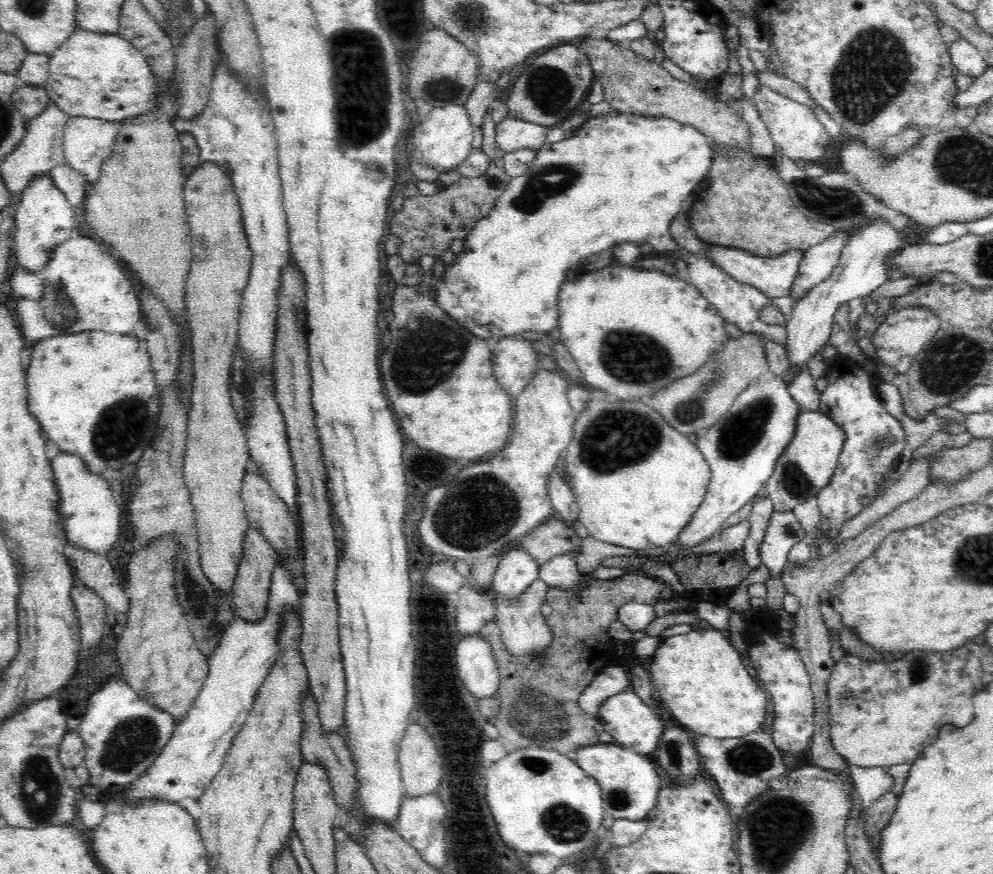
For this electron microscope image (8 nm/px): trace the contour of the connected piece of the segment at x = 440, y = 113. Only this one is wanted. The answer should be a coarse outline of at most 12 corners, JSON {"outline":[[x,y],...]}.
{"outline":[[433,107],[413,128],[426,164],[456,169],[472,150],[465,107]]}

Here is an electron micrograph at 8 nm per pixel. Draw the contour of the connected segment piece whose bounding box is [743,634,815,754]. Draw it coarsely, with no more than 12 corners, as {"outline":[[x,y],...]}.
{"outline":[[762,635],[749,661],[774,703],[783,754],[812,746],[814,695],[800,653]]}

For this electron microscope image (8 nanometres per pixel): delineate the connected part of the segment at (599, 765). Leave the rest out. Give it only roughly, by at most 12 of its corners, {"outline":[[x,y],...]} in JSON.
{"outline":[[614,742],[572,756],[606,815],[642,820],[661,786],[654,762]]}

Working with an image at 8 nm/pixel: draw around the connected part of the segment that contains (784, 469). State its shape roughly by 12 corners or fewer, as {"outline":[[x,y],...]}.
{"outline":[[802,411],[763,489],[792,511],[829,483],[846,438]]}

